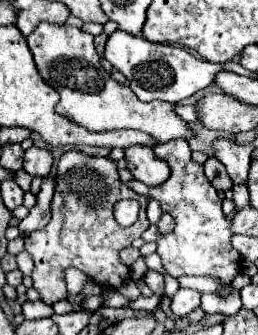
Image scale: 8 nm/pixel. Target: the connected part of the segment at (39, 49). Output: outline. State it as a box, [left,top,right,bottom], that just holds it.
[26,22,194,144]

